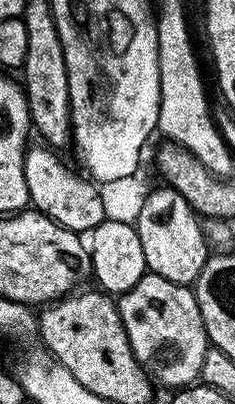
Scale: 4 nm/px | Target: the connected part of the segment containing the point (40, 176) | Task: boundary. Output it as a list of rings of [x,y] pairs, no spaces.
[[[29,144],[24,154],[26,187],[31,208],[37,213],[45,213],[47,217],[54,219],[54,223],[70,231],[81,235],[91,234],[92,230],[106,220],[99,188],[87,176],[79,177],[78,174],[71,173],[47,144],[39,144]]]

